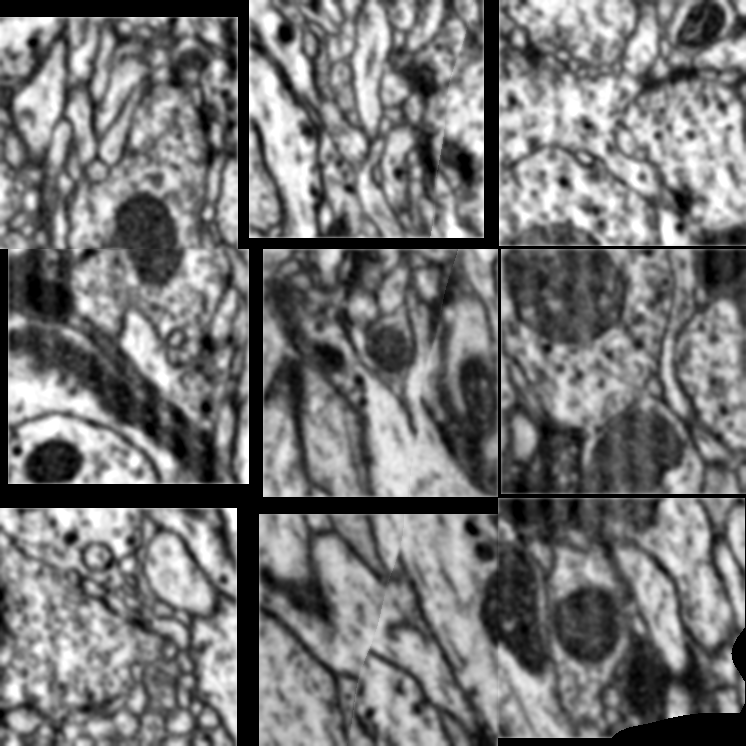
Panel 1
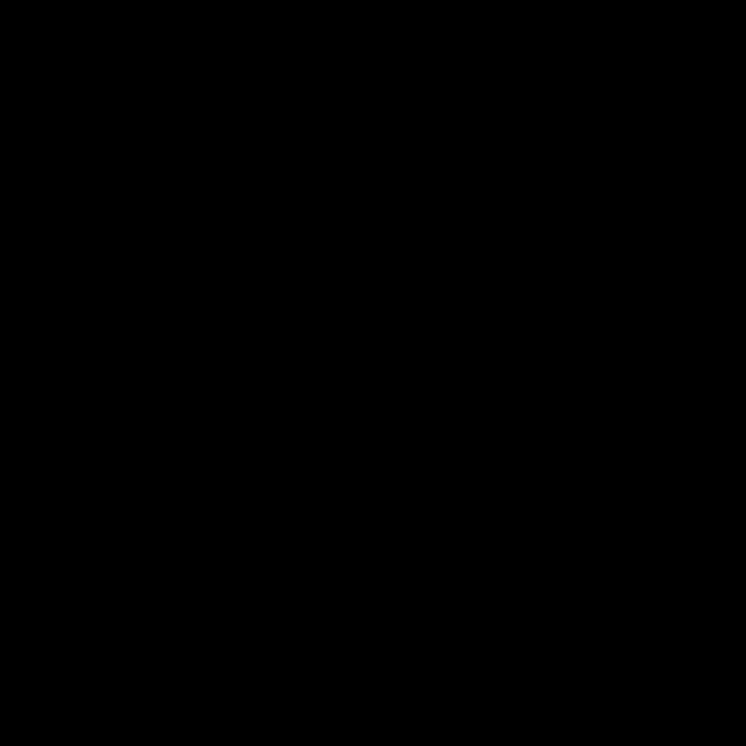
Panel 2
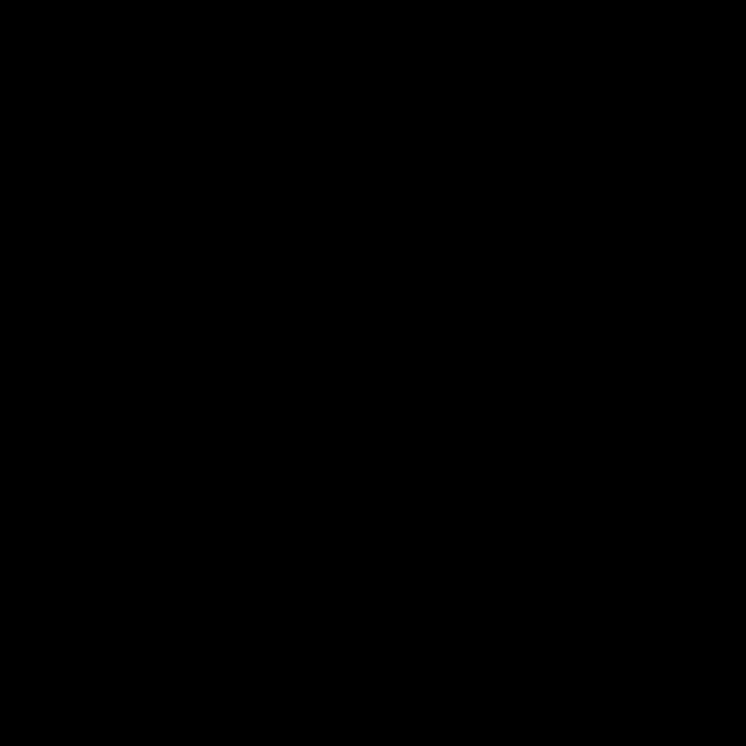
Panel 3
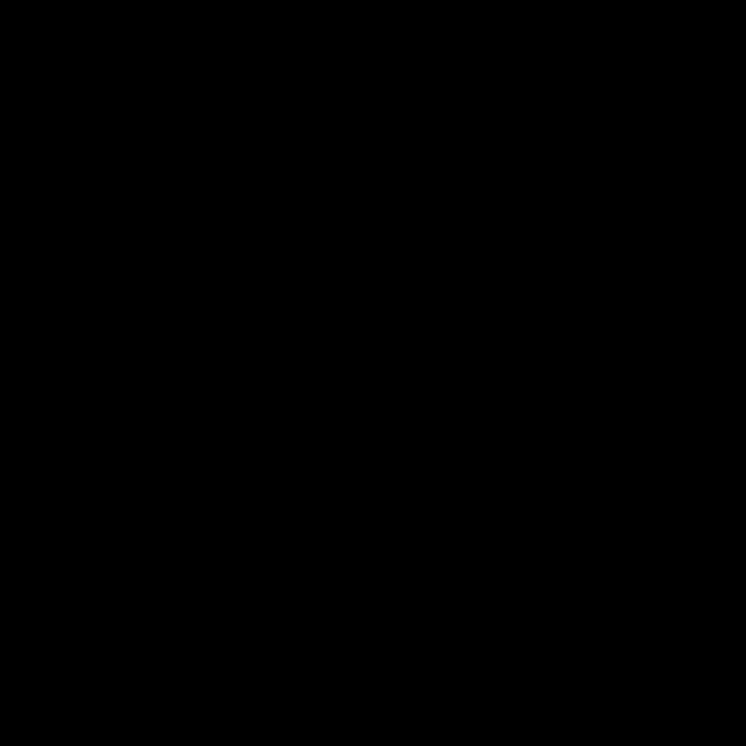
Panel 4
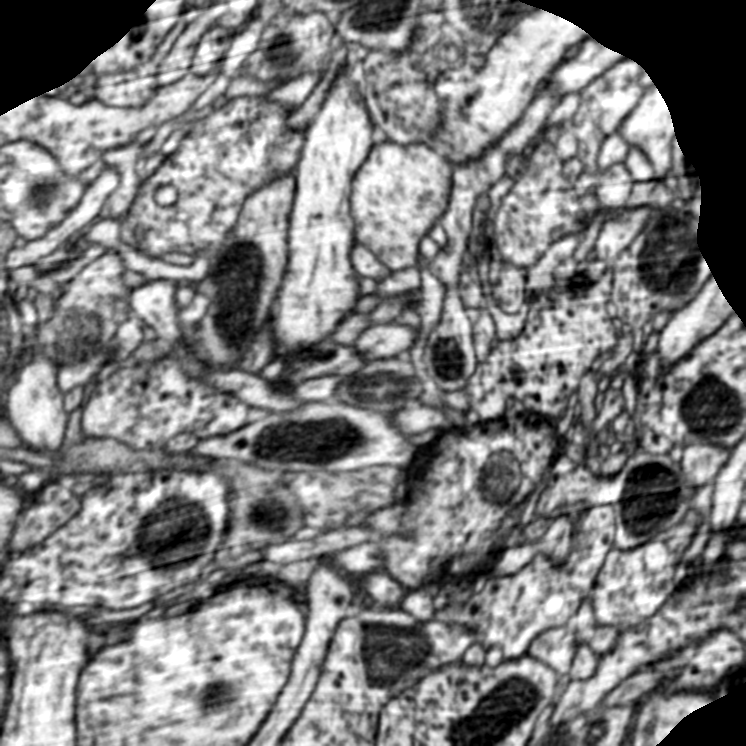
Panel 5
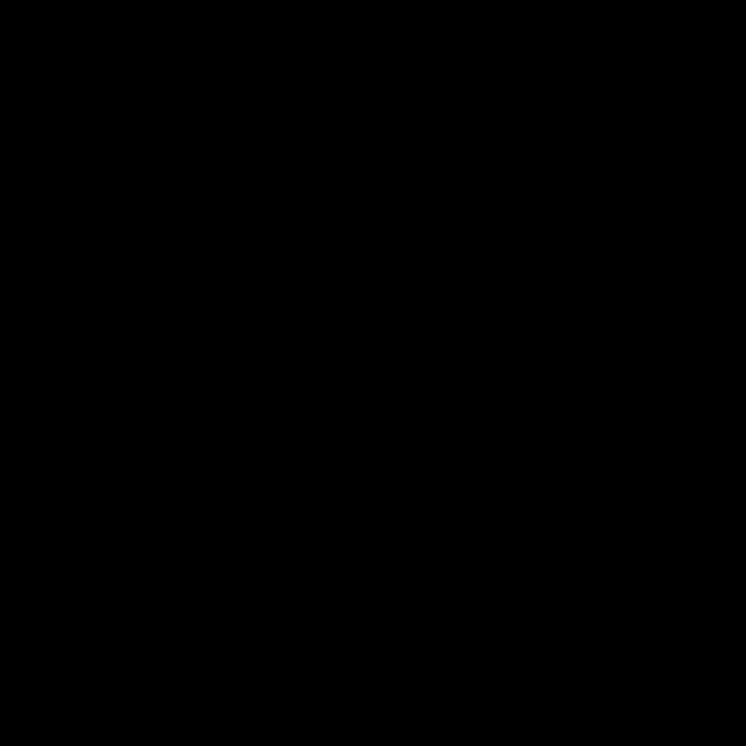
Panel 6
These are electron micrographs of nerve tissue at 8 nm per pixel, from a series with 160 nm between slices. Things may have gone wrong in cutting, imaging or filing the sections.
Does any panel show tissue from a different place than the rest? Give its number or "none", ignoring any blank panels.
none

